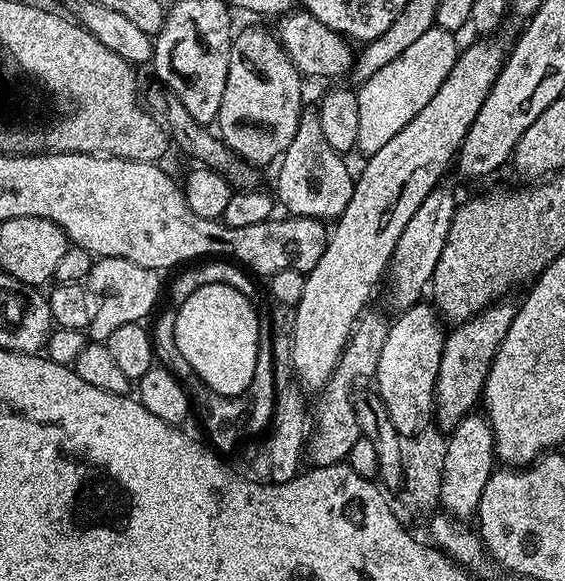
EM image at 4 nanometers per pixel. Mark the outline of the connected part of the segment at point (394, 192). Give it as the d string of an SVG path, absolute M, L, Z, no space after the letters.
M498 39L474 40L478 41L472 42L467 49L465 46L459 52L452 71L448 71L448 79L440 83L440 91L436 91L436 95L432 95L432 99L424 103L422 110L412 119L412 123L400 127L400 131L396 131L396 135L392 135L392 139L388 139L388 143L384 143L380 151L365 158L366 166L363 167L362 174L357 174L352 197L329 230L324 255L320 255L320 263L316 263L316 267L312 267L312 271L306 274L304 295L300 295L300 303L294 311L296 331L292 335L292 373L293 376L299 377L297 380L307 390L310 388L318 391L328 383L328 379L338 366L342 352L345 351L346 342L350 340L356 322L367 308L365 305L369 303L378 280L381 277L383 280L390 266L390 258L401 232L424 199L440 185L446 168L449 165L451 168L468 127L472 127L472 119L476 119L476 111L480 111L484 99L488 99L488 91L492 91L499 71L506 64L508 49L507 46L494 41Z

